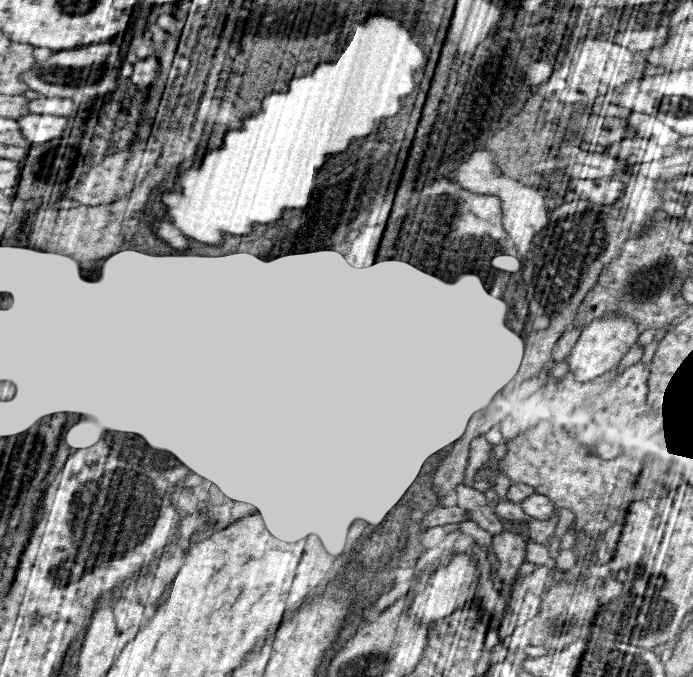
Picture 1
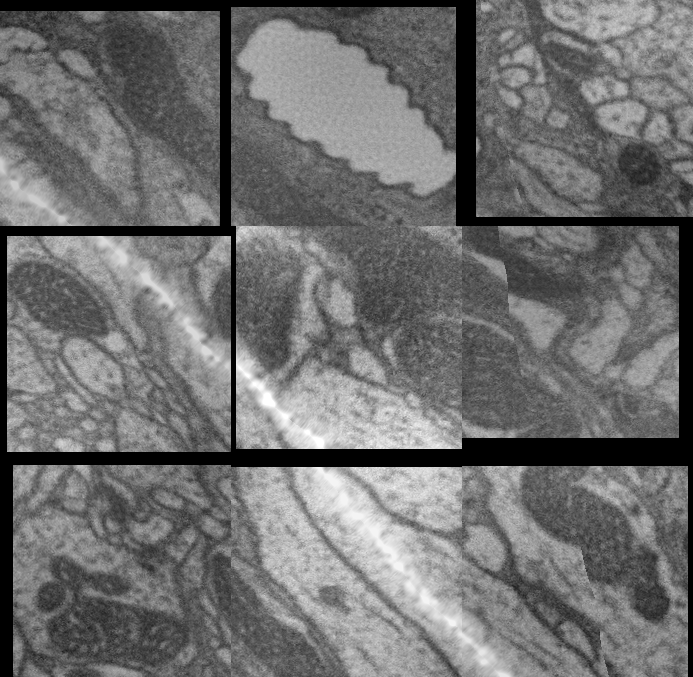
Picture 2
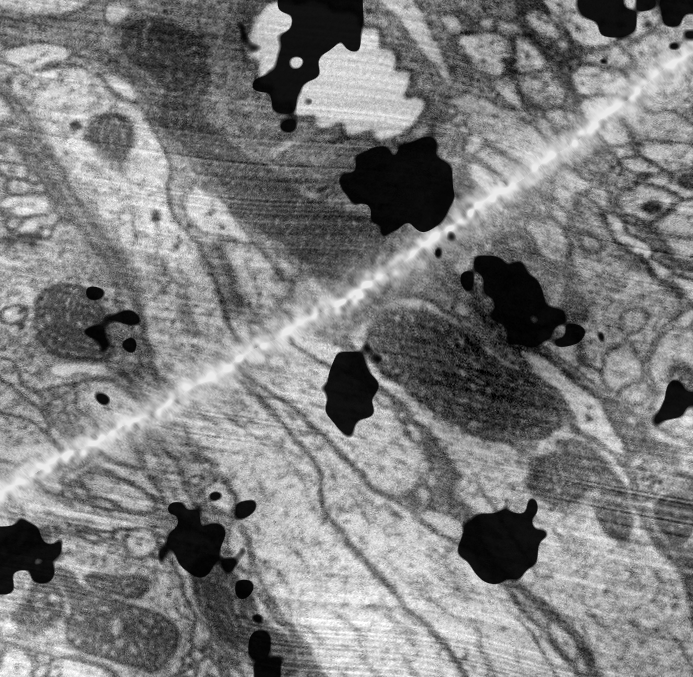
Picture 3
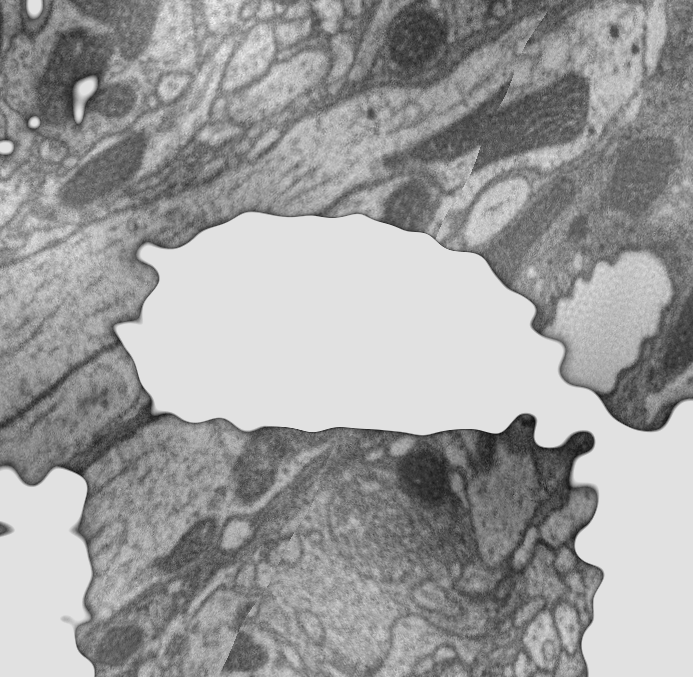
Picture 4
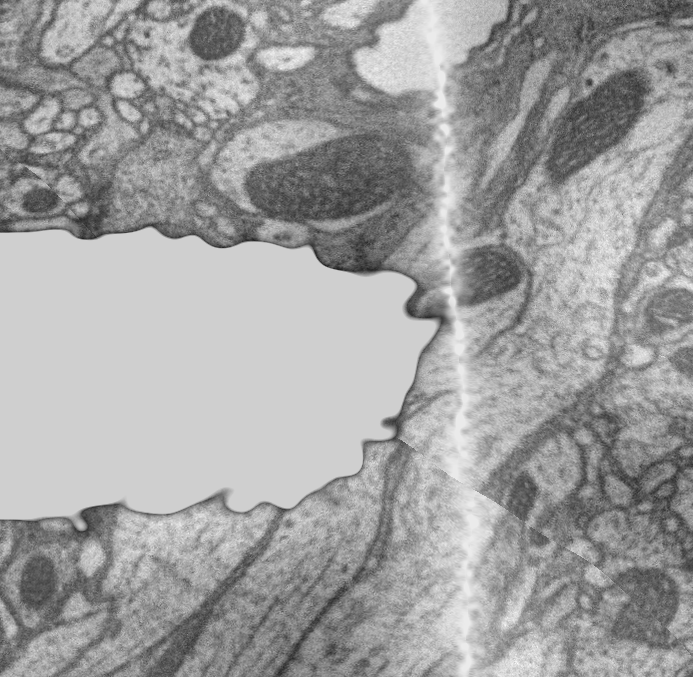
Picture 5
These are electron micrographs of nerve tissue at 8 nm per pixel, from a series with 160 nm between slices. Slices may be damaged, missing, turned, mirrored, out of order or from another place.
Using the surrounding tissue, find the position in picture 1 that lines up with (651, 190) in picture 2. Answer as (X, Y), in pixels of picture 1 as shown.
(46, 189)

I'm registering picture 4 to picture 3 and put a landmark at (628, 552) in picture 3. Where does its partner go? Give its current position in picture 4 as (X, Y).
(100, 602)

